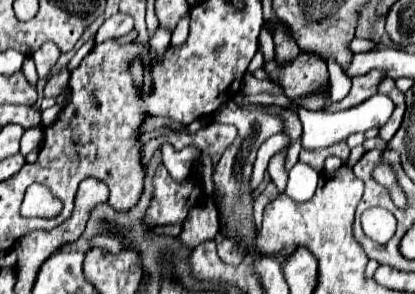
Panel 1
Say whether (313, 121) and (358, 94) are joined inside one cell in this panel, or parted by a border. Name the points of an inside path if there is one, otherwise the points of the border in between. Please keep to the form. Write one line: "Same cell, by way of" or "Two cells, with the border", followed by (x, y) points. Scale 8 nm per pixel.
Two cells, with the border (324, 109), (328, 112), (337, 112), (353, 108), (378, 93)

